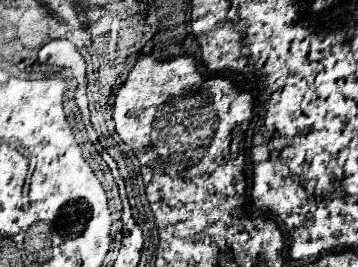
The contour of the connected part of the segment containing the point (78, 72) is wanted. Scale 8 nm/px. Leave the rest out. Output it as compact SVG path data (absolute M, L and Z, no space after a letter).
M66 39L48 41L38 53L38 61L58 67L68 67L68 69L74 71L78 83L86 81L86 75L84 75L86 73L86 63L84 63L82 55L78 53L78 49Z

